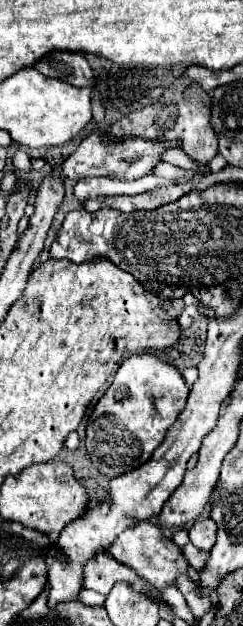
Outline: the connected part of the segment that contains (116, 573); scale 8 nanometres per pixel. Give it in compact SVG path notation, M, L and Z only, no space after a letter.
M107 552L95 554L83 568L83 588L89 588L89 590L101 592L101 594L109 594L113 584L119 580L129 582L133 586L133 590L137 590L137 592L159 596L157 588L151 588L149 584L145 584L145 580L141 580L135 572L131 572L131 568L119 564Z

